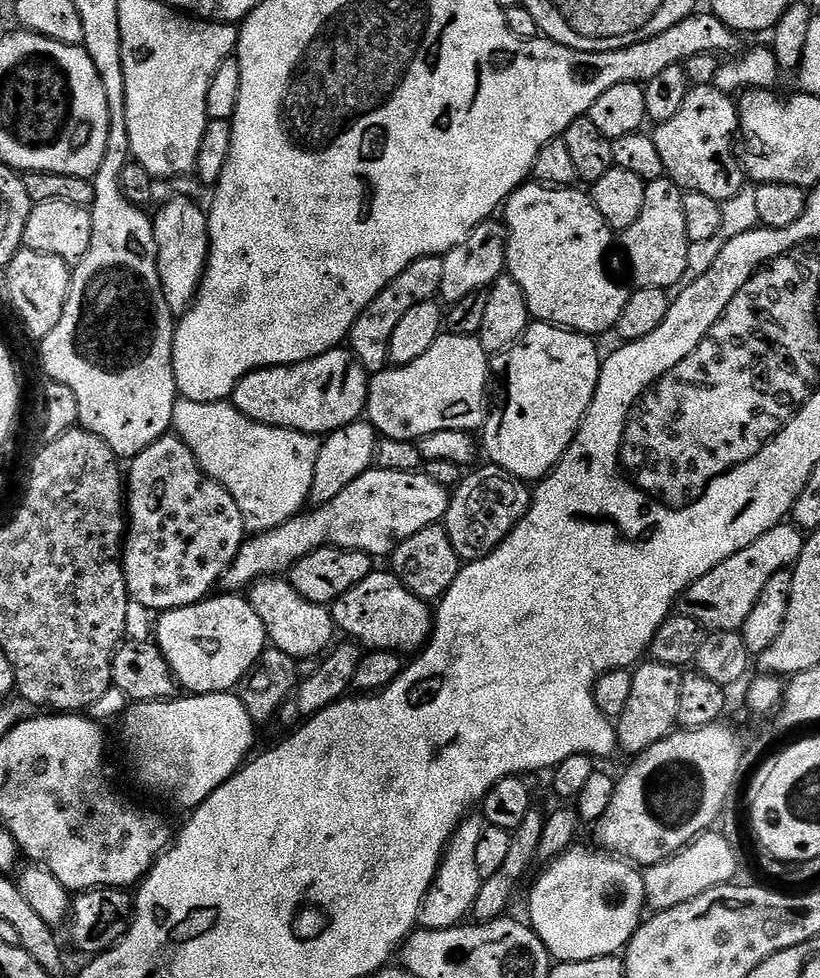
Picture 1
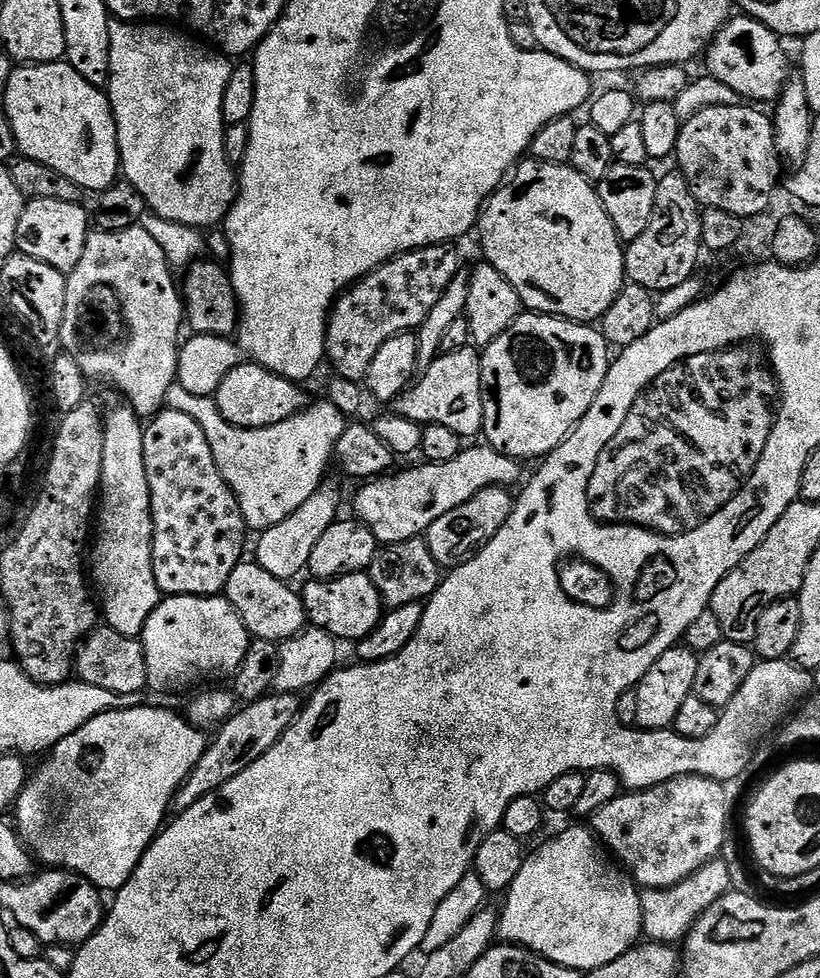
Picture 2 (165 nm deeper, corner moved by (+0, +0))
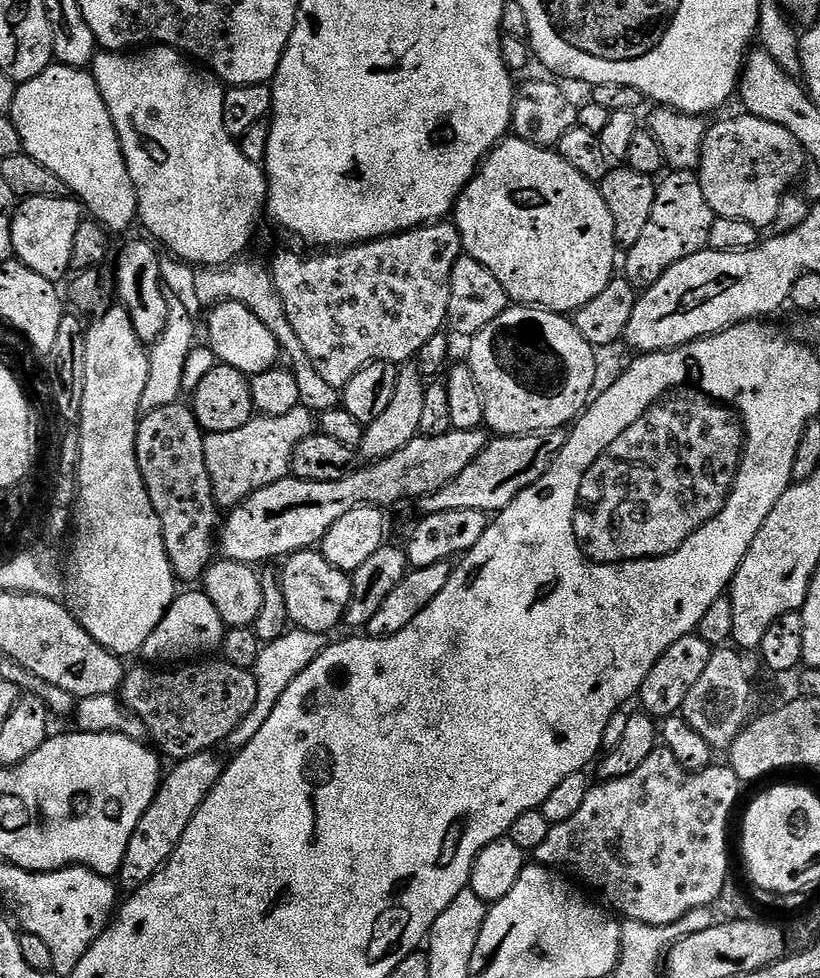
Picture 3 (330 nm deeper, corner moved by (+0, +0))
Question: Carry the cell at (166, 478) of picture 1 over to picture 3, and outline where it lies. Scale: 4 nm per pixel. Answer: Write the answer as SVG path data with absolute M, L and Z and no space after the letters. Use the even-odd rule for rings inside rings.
M187 403L157 404L141 415L136 425L136 457L150 502L162 522L162 538L168 561L177 581L199 581L218 552L218 529L222 523L222 509L216 503L210 474L206 470L205 431Z

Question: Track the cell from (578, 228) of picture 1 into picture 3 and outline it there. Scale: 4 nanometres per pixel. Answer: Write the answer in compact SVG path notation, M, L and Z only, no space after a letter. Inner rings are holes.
M515 138L501 140L484 157L477 168L480 169L477 170L476 177L464 184L464 193L455 197L456 217L454 217L454 223L456 229L460 231L464 252L473 256L478 262L482 262L482 266L486 266L486 270L490 270L490 274L494 274L494 278L498 278L498 282L502 282L502 290L506 290L509 301L520 306L545 308L548 312L575 314L582 306L586 306L586 302L590 302L590 298L595 298L597 294L602 294L602 290L606 290L606 286L614 278L615 272L612 271L615 268L617 271L618 268L618 256L616 260L618 245L614 234L614 218L610 218L610 210L606 210L606 202L602 198L599 187L593 181L578 174L578 170L574 170L574 166L570 166L570 162L563 160L559 152L550 148L539 148L530 142Z

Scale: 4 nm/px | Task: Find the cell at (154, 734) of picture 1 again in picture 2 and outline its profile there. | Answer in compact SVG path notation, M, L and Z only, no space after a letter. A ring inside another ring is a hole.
M141 706L135 708L111 709L108 712L98 714L90 721L86 722L80 730L75 730L69 737L62 738L54 748L43 758L44 765L40 769L33 771L28 777L28 784L22 790L22 794L16 800L14 813L14 827L20 833L20 839L24 841L29 852L37 861L40 860L52 870L63 870L66 872L77 872L84 876L95 888L99 888L108 894L119 892L122 886L134 874L142 854L146 854L152 841L160 835L170 816L172 799L176 797L176 791L183 786L186 778L198 766L198 758L202 758L204 751L208 749L209 737L201 729L195 728L183 715L175 716L168 708L148 708Z

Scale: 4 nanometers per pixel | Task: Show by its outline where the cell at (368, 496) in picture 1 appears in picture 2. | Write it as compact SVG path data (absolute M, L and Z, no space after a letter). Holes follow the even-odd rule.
M468 446L458 454L458 458L450 462L420 462L417 468L412 468L409 472L397 471L361 483L357 487L360 489L356 492L354 516L371 530L377 545L406 542L415 536L423 537L429 526L442 518L442 514L450 514L450 510L462 506L462 502L470 502L478 490L513 486L516 483L519 485L520 468L521 461L498 450L487 446Z

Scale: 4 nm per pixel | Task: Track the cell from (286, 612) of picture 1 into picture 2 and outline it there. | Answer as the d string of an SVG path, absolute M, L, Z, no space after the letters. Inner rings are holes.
M241 562L234 574L230 574L230 582L226 582L222 595L238 610L249 637L283 642L306 628L304 601L301 593L292 587L289 581L274 578L274 574L262 570L258 563Z

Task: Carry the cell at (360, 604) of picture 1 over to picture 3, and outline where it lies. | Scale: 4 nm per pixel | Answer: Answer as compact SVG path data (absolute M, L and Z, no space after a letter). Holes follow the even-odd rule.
M318 550L291 553L283 564L284 569L278 572L278 583L286 600L289 621L302 630L325 634L331 633L331 628L341 627L352 593L349 573L330 566Z

